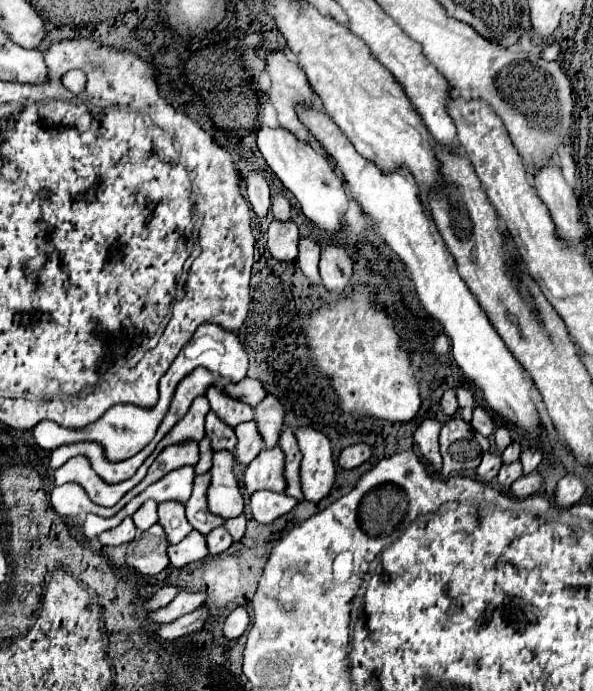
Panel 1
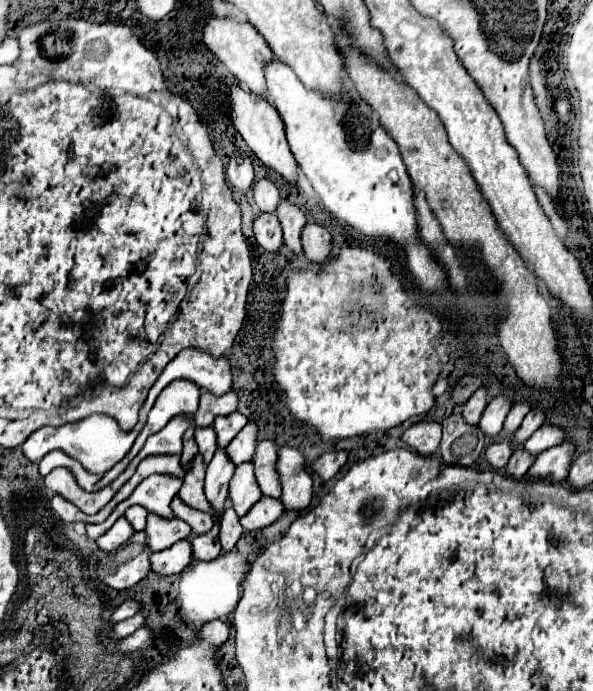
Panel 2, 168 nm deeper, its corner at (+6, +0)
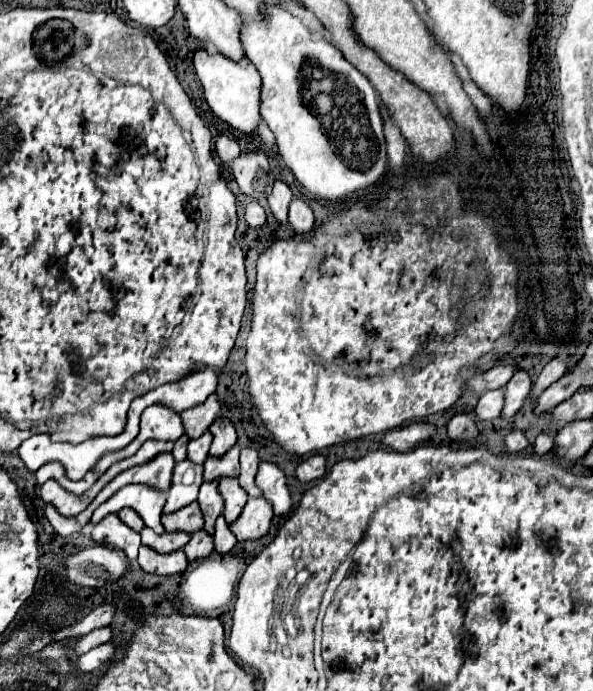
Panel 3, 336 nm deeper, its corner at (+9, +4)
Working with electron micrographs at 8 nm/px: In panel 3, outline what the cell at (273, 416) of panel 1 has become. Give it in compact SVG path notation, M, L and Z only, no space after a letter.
M231 447L223 457L207 457L203 463L203 481L217 481L219 477L237 477L239 473L239 447Z

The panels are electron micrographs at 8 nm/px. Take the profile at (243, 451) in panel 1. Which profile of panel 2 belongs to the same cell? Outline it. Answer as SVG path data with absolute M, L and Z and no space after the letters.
M218 447L214 459L208 463L206 483L204 483L206 497L218 513L224 511L224 501L228 495L228 485L230 485L230 477L234 475L234 469L236 465L226 457L226 449Z

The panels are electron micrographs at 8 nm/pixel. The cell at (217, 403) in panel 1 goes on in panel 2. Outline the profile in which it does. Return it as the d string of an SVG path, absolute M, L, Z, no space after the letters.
M234 411L226 417L216 417L214 419L214 429L216 429L216 435L218 435L218 445L226 447L246 423L248 423L248 419L238 411Z

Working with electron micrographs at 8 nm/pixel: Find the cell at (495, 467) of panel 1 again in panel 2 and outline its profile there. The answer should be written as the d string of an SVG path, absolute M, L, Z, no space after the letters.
M492 443L486 451L484 451L484 459L490 463L490 467L494 471L500 471L506 463L508 463L508 457L510 457L512 449L510 449L510 443Z

